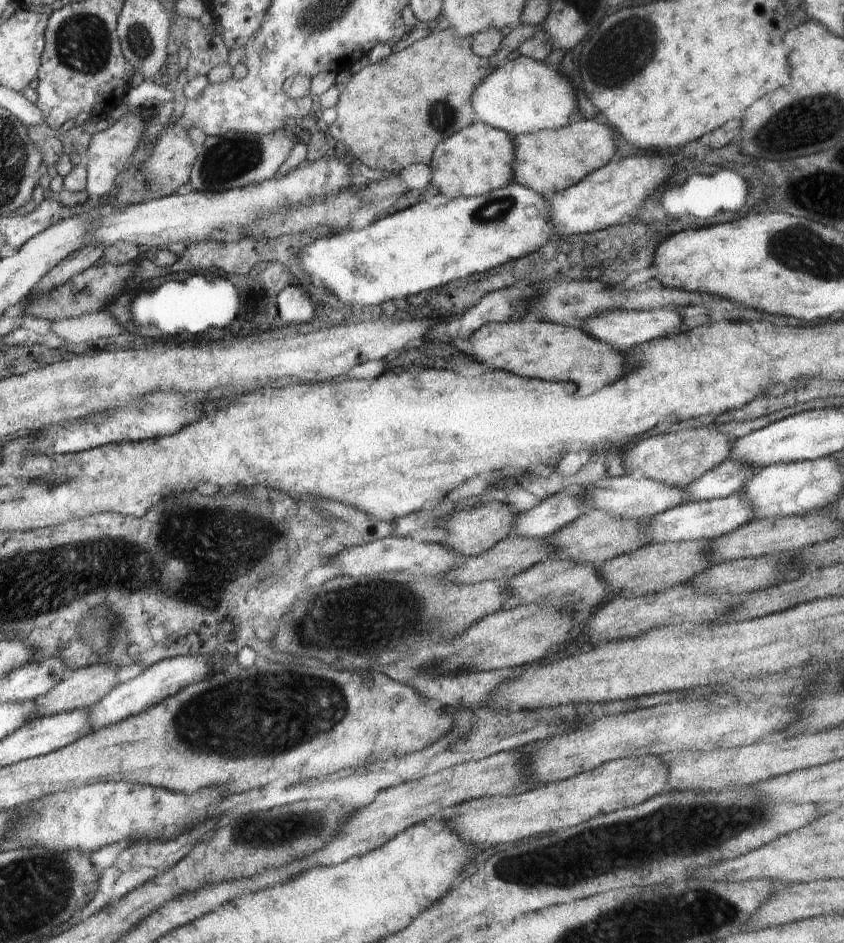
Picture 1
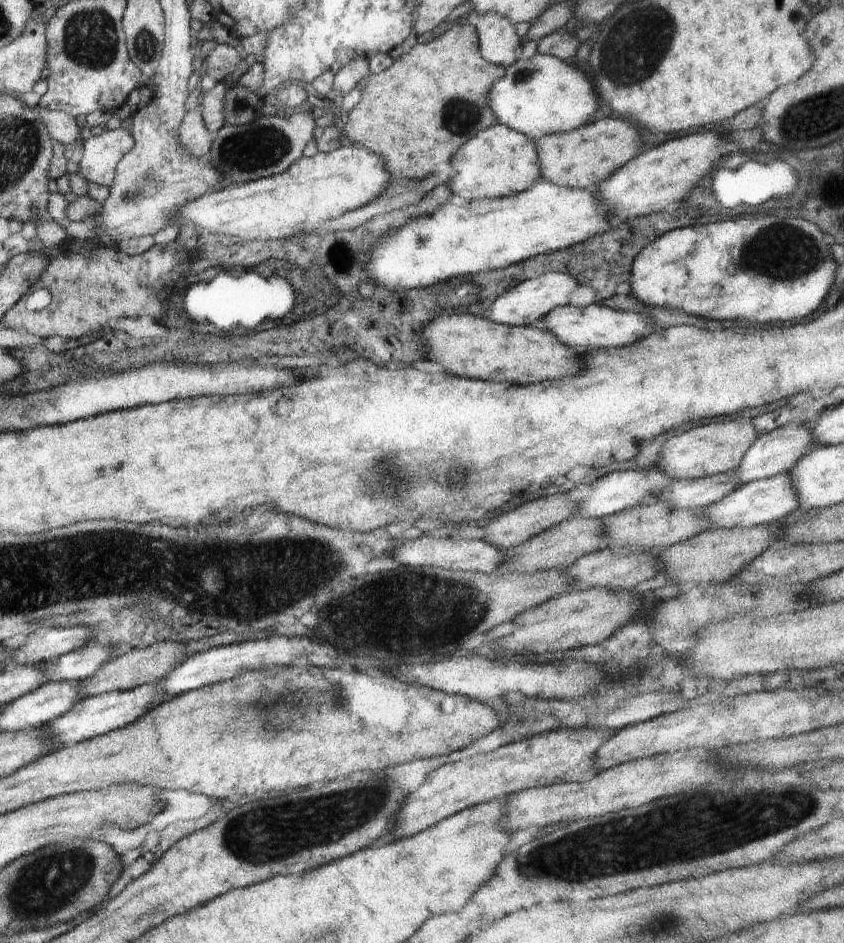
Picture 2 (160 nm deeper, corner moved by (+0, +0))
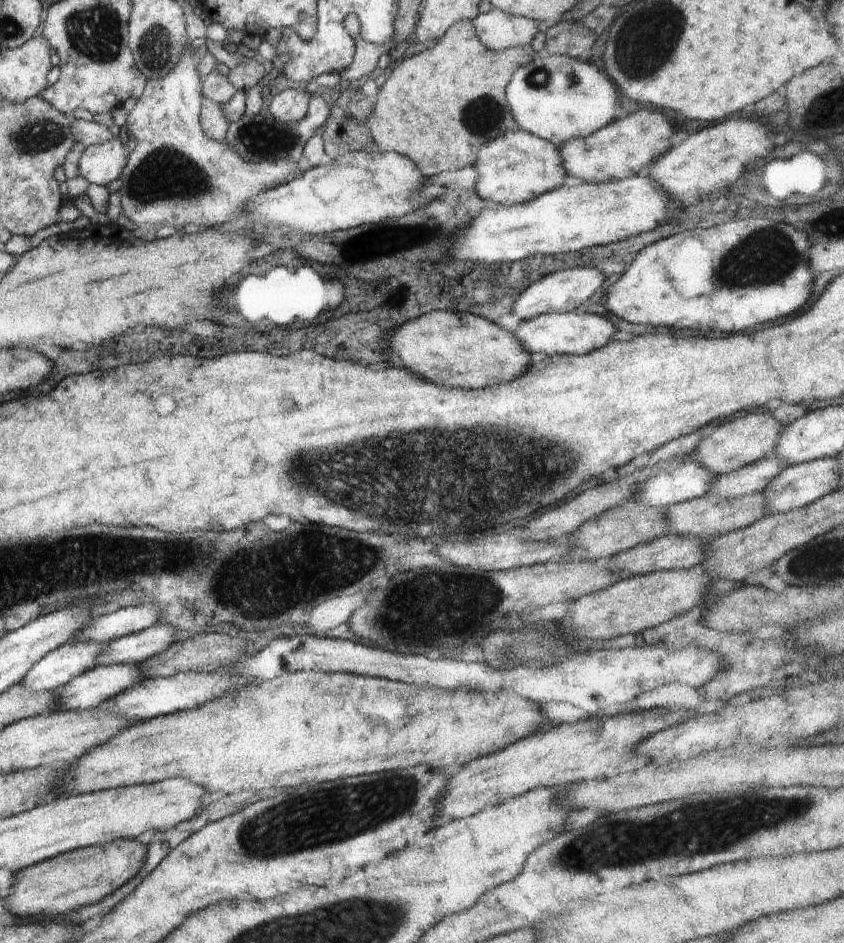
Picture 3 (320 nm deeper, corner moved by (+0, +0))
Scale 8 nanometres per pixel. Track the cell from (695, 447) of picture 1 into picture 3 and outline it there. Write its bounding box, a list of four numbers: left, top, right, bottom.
[691,411,784,475]

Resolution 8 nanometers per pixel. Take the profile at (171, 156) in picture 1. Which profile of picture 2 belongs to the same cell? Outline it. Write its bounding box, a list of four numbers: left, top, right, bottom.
[179,107,214,160]

